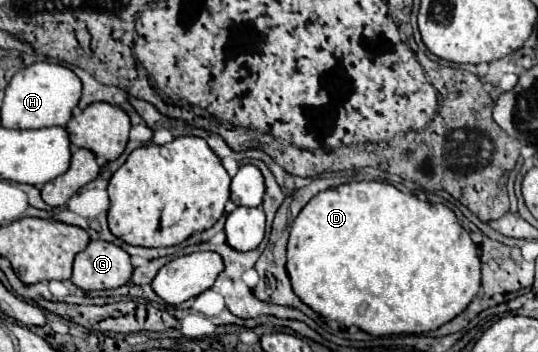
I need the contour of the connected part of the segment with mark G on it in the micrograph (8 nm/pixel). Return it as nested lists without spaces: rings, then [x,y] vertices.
[[[91,241],[75,257],[71,281],[85,291],[115,289],[125,285],[131,273],[129,255],[123,249],[107,241]]]

